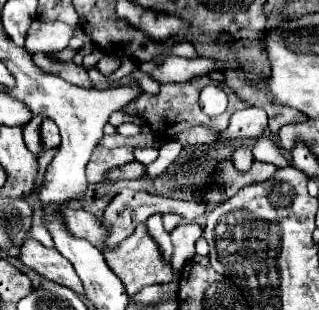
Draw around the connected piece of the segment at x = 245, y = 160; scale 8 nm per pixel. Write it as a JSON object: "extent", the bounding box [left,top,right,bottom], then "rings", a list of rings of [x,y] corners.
{"extent":[234,146,254,174],"rings":[[[240,146],[240,148],[236,148],[236,150],[234,150],[234,166],[236,166],[236,170],[238,170],[240,174],[248,172],[248,170],[250,170],[250,166],[252,166],[252,162],[254,162],[254,158],[252,158],[250,148]]]}

